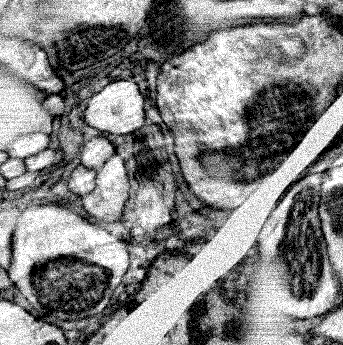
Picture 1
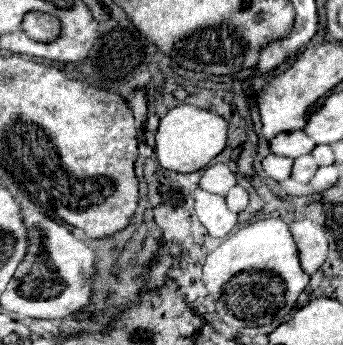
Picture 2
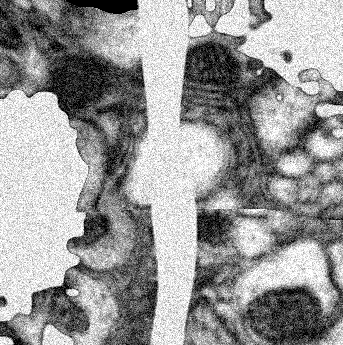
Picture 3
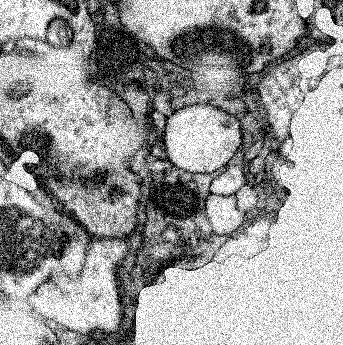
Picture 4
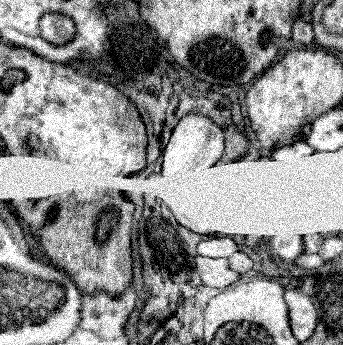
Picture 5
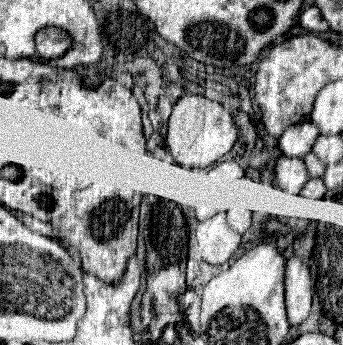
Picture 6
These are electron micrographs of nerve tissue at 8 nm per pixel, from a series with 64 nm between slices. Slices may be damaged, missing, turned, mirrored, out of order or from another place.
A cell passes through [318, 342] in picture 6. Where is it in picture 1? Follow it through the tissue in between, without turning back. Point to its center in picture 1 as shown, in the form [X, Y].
[8, 332]

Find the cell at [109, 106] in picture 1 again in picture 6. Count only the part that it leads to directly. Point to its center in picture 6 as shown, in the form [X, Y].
[200, 133]

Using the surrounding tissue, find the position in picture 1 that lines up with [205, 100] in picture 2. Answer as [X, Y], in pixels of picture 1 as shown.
[92, 85]

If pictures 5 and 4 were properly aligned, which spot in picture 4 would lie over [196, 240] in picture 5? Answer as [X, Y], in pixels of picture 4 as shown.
[213, 181]

